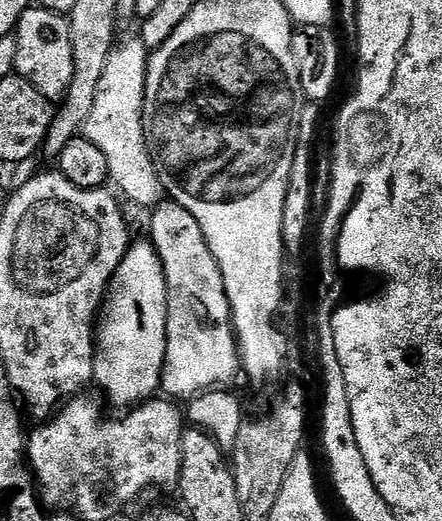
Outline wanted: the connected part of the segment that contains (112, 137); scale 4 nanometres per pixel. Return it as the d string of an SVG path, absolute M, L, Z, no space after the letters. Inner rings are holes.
M136 36L115 45L96 88L92 111L87 122L83 124L82 132L104 151L108 161L109 181L115 184L113 187L124 198L126 196L140 206L154 208L163 201L164 193L148 154L143 132L142 108L146 95L149 53L150 50Z

